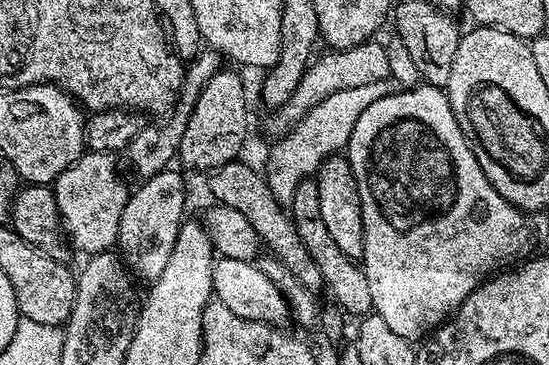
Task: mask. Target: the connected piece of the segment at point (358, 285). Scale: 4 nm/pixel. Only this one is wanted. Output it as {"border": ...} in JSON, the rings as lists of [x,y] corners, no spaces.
{"border":[[[305,179],[302,183],[298,183],[298,187],[294,187],[290,212],[302,243],[306,243],[306,251],[310,251],[314,263],[318,263],[318,271],[322,271],[327,292],[332,292],[331,300],[339,305],[345,314],[352,316],[353,313],[353,318],[356,319],[373,312],[370,283],[366,279],[363,268],[353,258],[347,257],[345,252],[334,243],[334,239],[330,239],[330,231],[326,231],[326,223],[322,223],[318,211],[315,180]]]}

